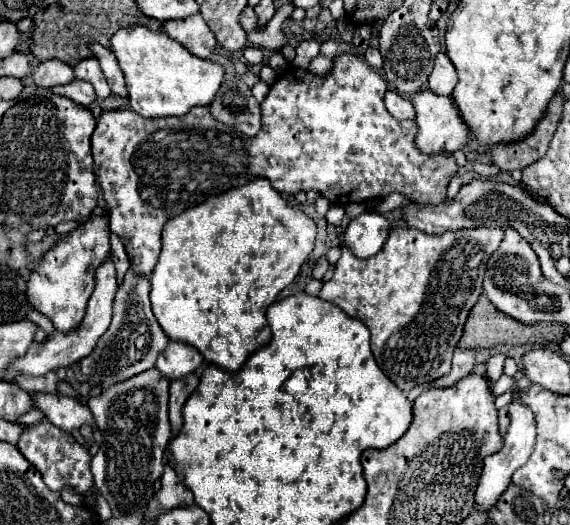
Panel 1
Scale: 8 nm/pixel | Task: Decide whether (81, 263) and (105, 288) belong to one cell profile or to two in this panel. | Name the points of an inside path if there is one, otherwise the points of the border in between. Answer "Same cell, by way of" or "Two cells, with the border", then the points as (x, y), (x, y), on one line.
Two cells, with the border (55, 329), (58, 332), (66, 333), (74, 330), (74, 328), (81, 324), (96, 285), (97, 269), (101, 266), (101, 263), (106, 262), (110, 258)

